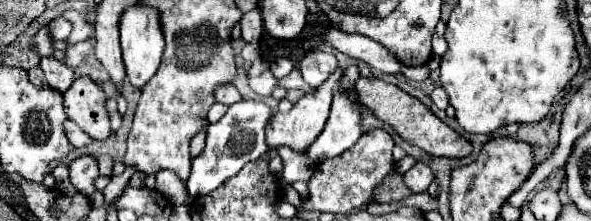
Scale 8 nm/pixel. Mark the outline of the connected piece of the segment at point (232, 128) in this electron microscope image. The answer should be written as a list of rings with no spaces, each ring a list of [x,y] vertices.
[[[241,100],[233,106],[229,106],[227,114],[207,128],[207,146],[201,156],[193,160],[191,176],[189,178],[217,178],[217,186],[227,182],[231,176],[235,176],[247,162],[257,160],[267,152],[265,144],[265,128],[269,120],[273,118],[273,110],[255,100]]]

